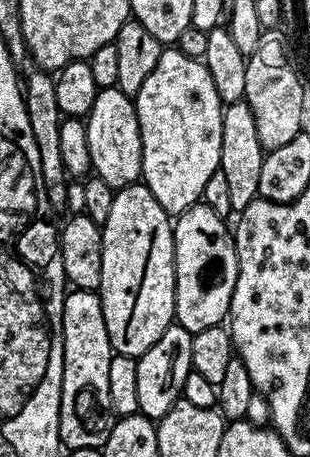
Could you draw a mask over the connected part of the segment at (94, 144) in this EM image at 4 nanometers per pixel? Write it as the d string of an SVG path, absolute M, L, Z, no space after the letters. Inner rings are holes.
M102 87L95 97L95 105L89 111L87 122L87 149L91 149L91 161L96 178L107 181L114 189L120 189L141 179L141 134L137 120L137 104L130 96L115 87Z

